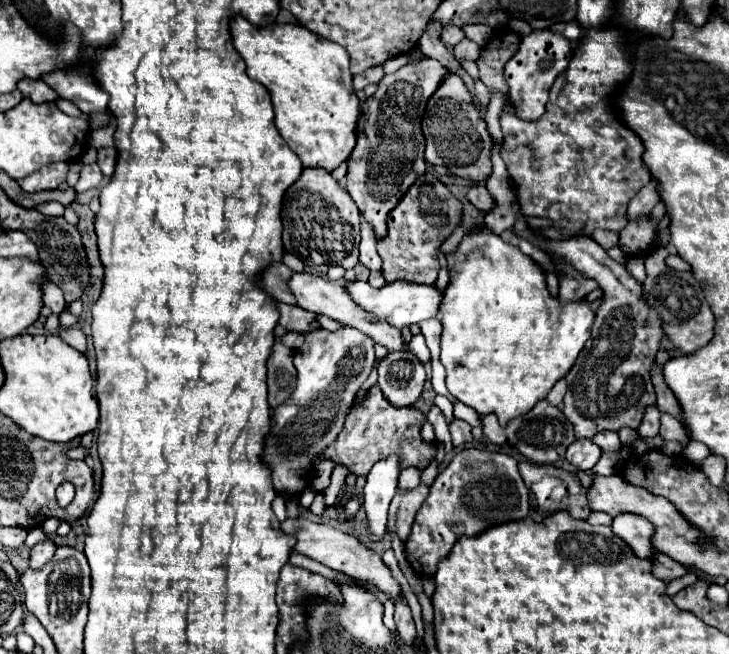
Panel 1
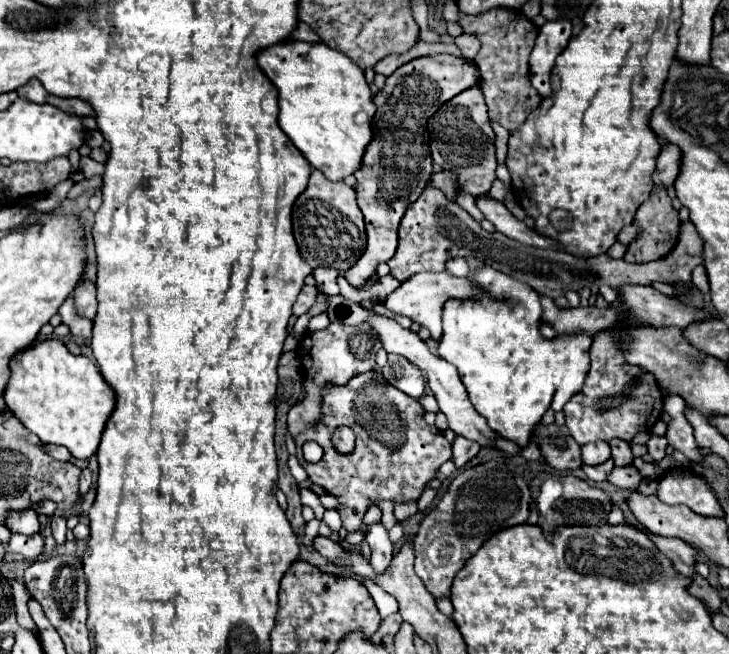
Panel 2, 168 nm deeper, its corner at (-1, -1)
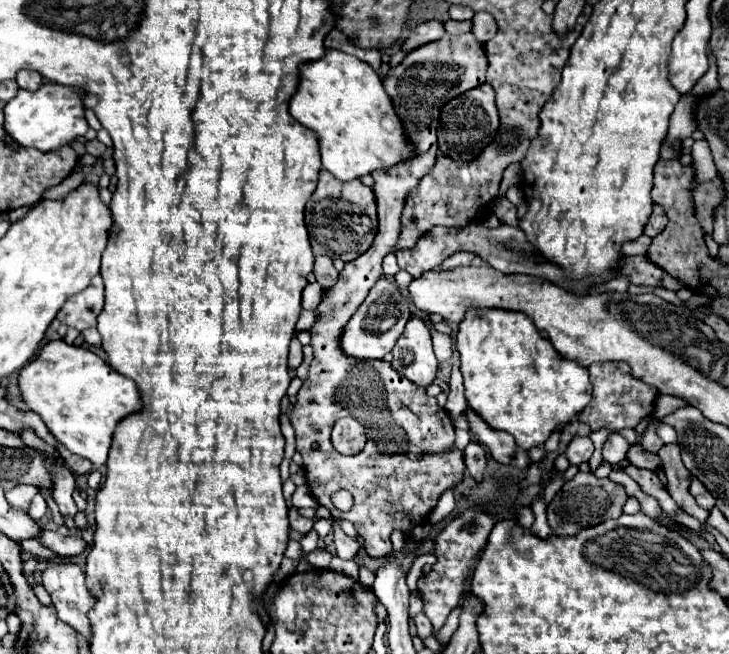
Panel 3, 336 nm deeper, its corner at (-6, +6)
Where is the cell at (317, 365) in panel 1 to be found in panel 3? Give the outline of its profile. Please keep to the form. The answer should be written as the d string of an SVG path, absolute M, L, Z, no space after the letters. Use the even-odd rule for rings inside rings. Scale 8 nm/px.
M382 277L370 289L364 303L358 307L358 311L348 321L348 325L346 325L344 333L342 333L342 339L340 339L342 349L352 357L382 359L396 345L396 339L402 335L408 317L410 317L408 299L402 295L400 287L394 281L388 281L386 277Z

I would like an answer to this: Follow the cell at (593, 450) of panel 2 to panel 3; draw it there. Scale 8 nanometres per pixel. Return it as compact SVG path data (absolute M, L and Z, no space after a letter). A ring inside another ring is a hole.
M612 433L612 435L608 437L608 441L604 443L602 455L604 455L604 459L606 459L608 463L616 465L616 463L620 463L620 461L626 457L626 449L628 449L628 447L630 447L630 443L628 443L622 435Z

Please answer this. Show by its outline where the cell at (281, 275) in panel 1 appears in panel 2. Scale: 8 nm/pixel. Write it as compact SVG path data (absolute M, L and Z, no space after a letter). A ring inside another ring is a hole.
M303 286L301 292L299 292L299 296L297 296L297 300L295 300L295 304L293 304L293 314L295 316L305 314L315 304L317 294L319 294L319 290L315 286Z

